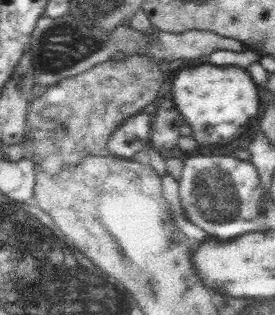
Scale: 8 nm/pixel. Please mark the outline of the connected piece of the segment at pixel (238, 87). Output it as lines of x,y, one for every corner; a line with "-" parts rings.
211,63
193,67
193,69
179,70
177,77
172,83
172,98
176,108
180,111
181,117
191,126
192,136
201,145
215,145
217,141
229,143
239,137
245,129
251,127
251,121
257,119
259,115
259,87
253,81
251,74
238,65
216,66

